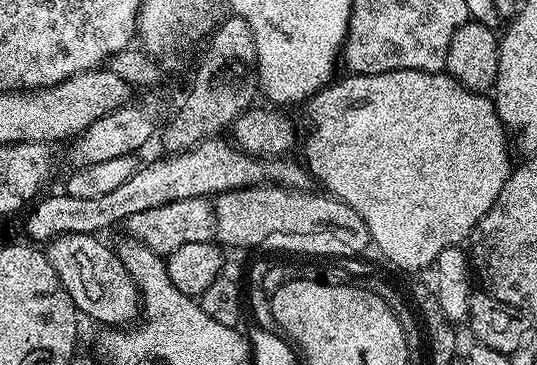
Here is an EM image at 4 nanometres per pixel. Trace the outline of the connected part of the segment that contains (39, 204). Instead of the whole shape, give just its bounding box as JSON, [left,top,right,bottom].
[25,137,307,241]

